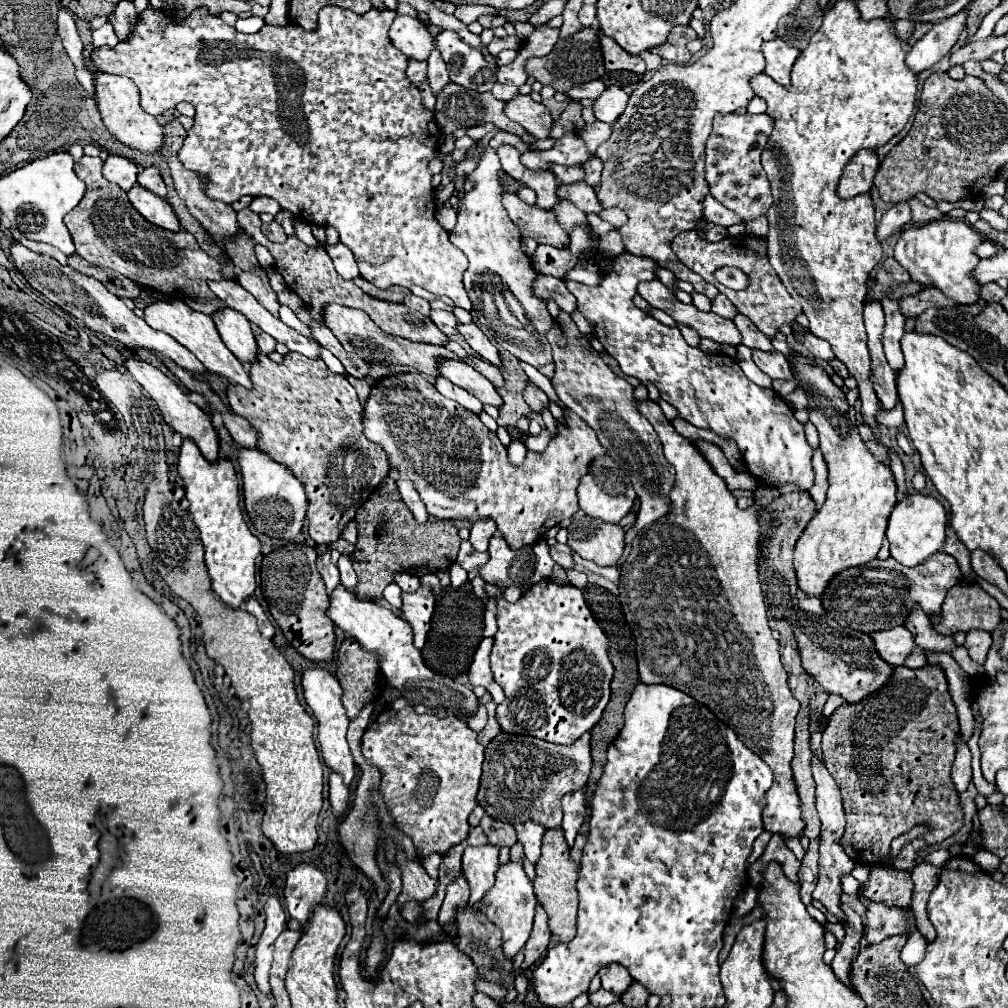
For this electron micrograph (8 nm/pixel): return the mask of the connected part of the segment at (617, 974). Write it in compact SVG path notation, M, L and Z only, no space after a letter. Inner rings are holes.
M616 962L600 968L598 976L602 978L602 988L616 996L622 996L622 992L626 992L626 988L632 984L632 976L628 974L628 970Z

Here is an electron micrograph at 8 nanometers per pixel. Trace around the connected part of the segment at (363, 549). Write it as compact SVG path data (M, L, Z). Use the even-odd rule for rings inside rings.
M386 478L384 484L380 484L380 488L374 490L368 502L358 510L354 522L358 526L358 542L352 566L358 576L356 596L360 600L374 600L382 596L382 590L390 582L394 582L392 574L396 572L424 576L428 572L436 572L438 568L446 568L456 562L460 536L454 522L428 520L426 524L418 524L412 512L398 496L396 482L392 478Z

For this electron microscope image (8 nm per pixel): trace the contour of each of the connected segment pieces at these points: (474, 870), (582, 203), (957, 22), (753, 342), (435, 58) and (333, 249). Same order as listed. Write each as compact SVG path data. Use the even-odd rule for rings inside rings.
M492 844L468 846L462 856L462 874L470 884L470 906L482 900L482 896L494 886L494 874L498 870L498 848Z
M578 182L578 184L560 184L556 188L556 196L562 200L570 200L572 204L576 204L576 208L580 208L582 212L590 214L590 212L600 212L602 206L596 198L596 192L592 186L588 186L586 182Z
M962 10L950 18L944 18L942 22L934 24L930 32L926 32L906 56L906 64L914 74L920 74L922 70L928 70L932 64L936 64L940 58L950 54L954 44L958 42L964 26L966 26L966 12Z
M738 314L738 316L734 318L734 324L738 326L738 330L740 330L740 334L742 334L742 344L744 344L744 346L748 346L748 348L752 348L752 350L764 350L764 352L774 350L772 344L770 344L770 338L764 336L762 332L758 332L758 328L754 328L754 324L752 324L750 318Z
M434 44L434 52L430 52L430 58L428 58L428 82L430 82L434 94L438 94L450 82L446 64L440 60L440 52L438 52L436 44Z
M338 242L338 244L326 244L326 252L332 258L336 272L344 280L354 280L354 278L360 276L356 260L354 260L354 254L342 242Z

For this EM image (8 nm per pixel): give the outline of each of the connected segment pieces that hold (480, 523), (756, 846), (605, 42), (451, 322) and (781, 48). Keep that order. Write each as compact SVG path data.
M476 520L476 522L472 522L468 540L476 550L486 552L488 550L488 540L494 536L494 532L496 532L494 520Z
M764 830L764 832L762 832L762 834L755 840L755 842L753 844L752 854L750 855L750 857L748 858L747 863L746 863L746 871L748 871L749 867L756 860L758 860L758 858L760 858L760 856L763 854L771 837L772 837L772 834L770 834L770 832L766 832L766 830Z
M608 36L600 38L602 52L604 52L604 66L606 70L630 70L636 74L646 72L646 64L640 56L630 56L628 52L622 52L622 48Z
M432 310L430 312L430 320L446 334L446 336L452 336L452 334L458 334L458 328L456 328L456 318L452 312L444 312L444 310Z
M774 38L764 44L764 58L766 58L764 72L778 84L790 86L790 70L798 56L800 56L798 48L788 46L782 38Z

